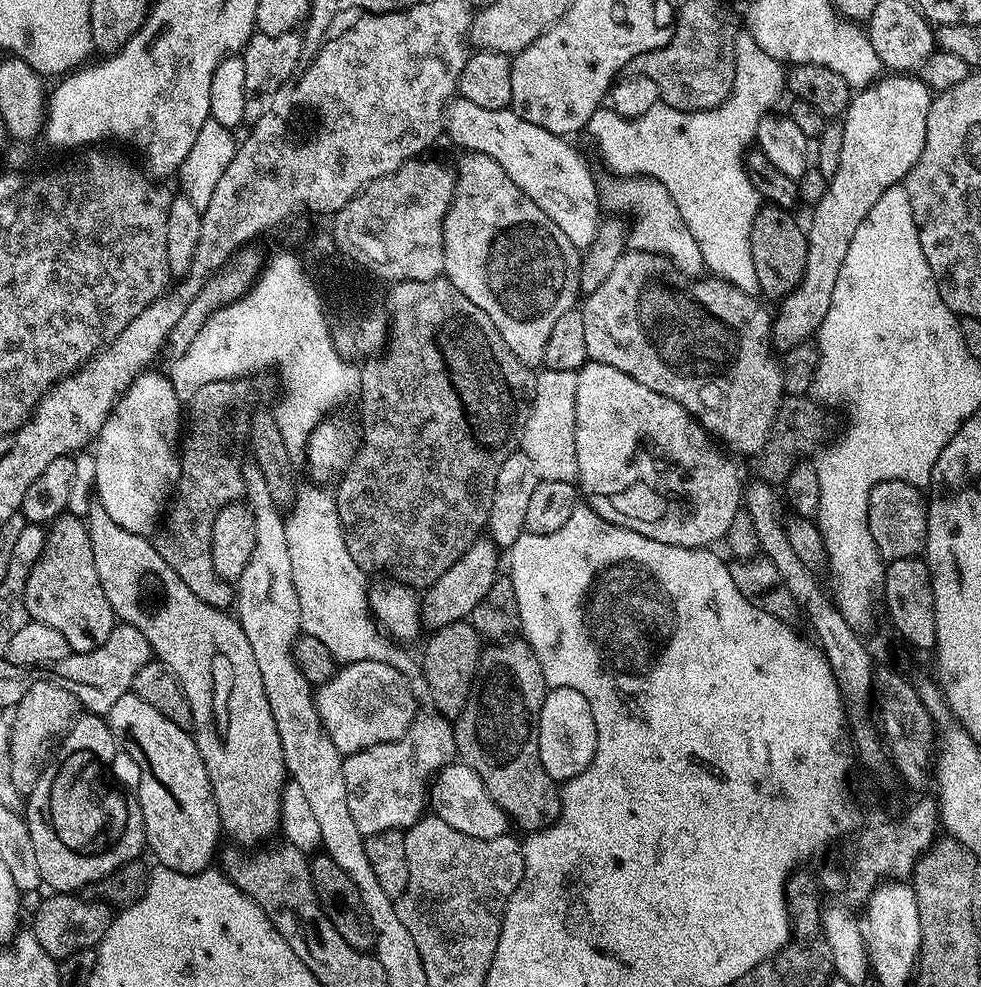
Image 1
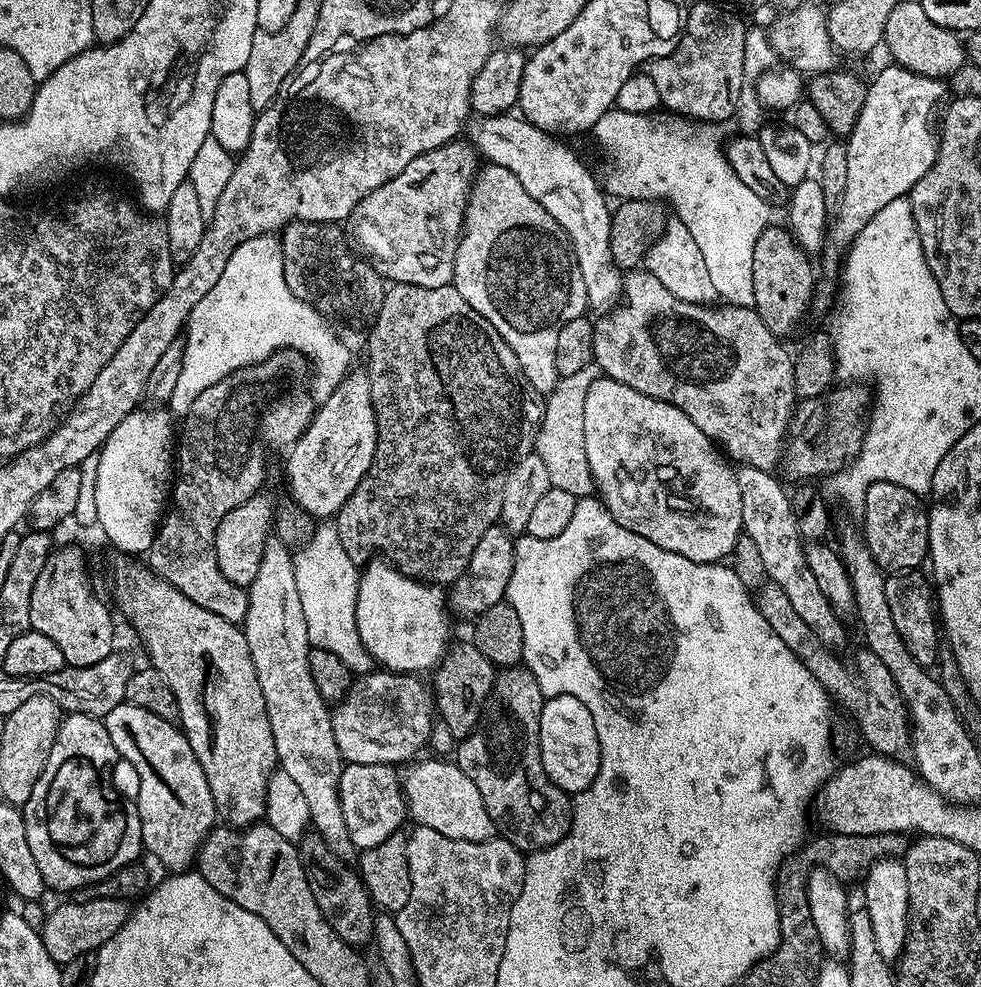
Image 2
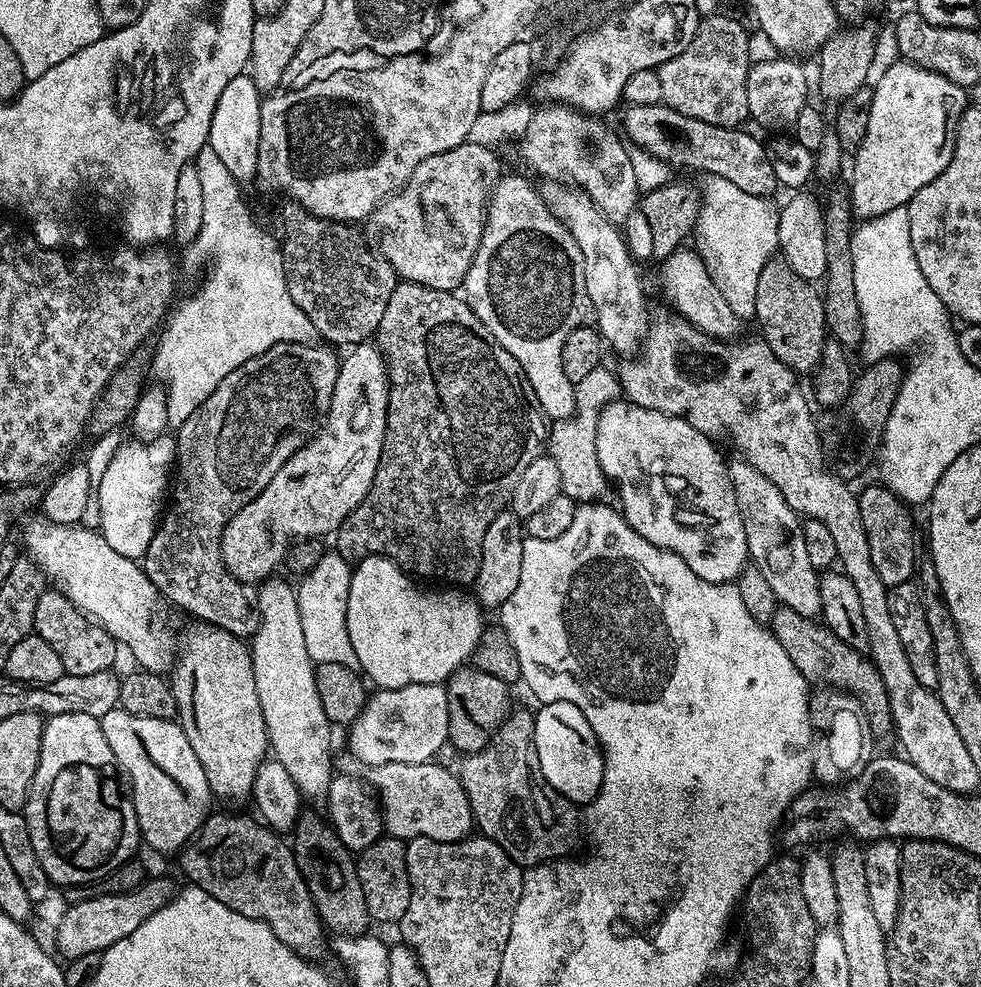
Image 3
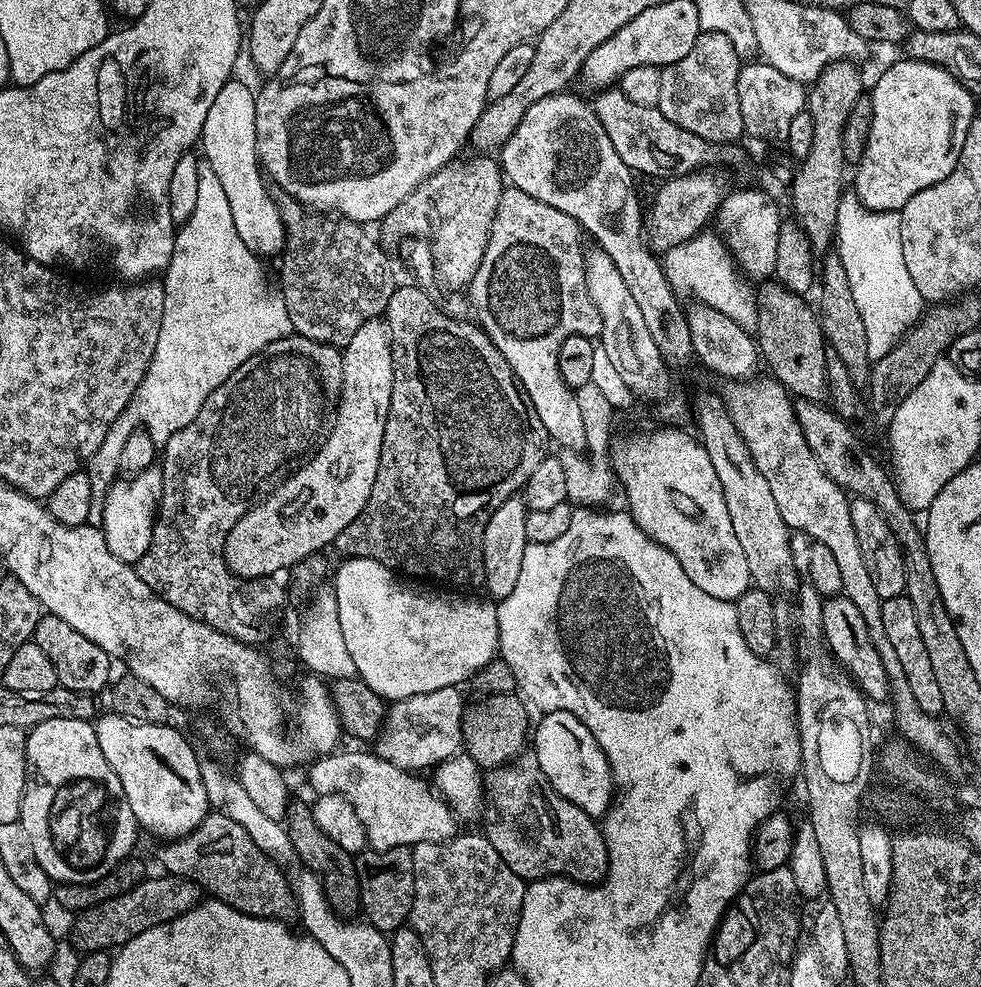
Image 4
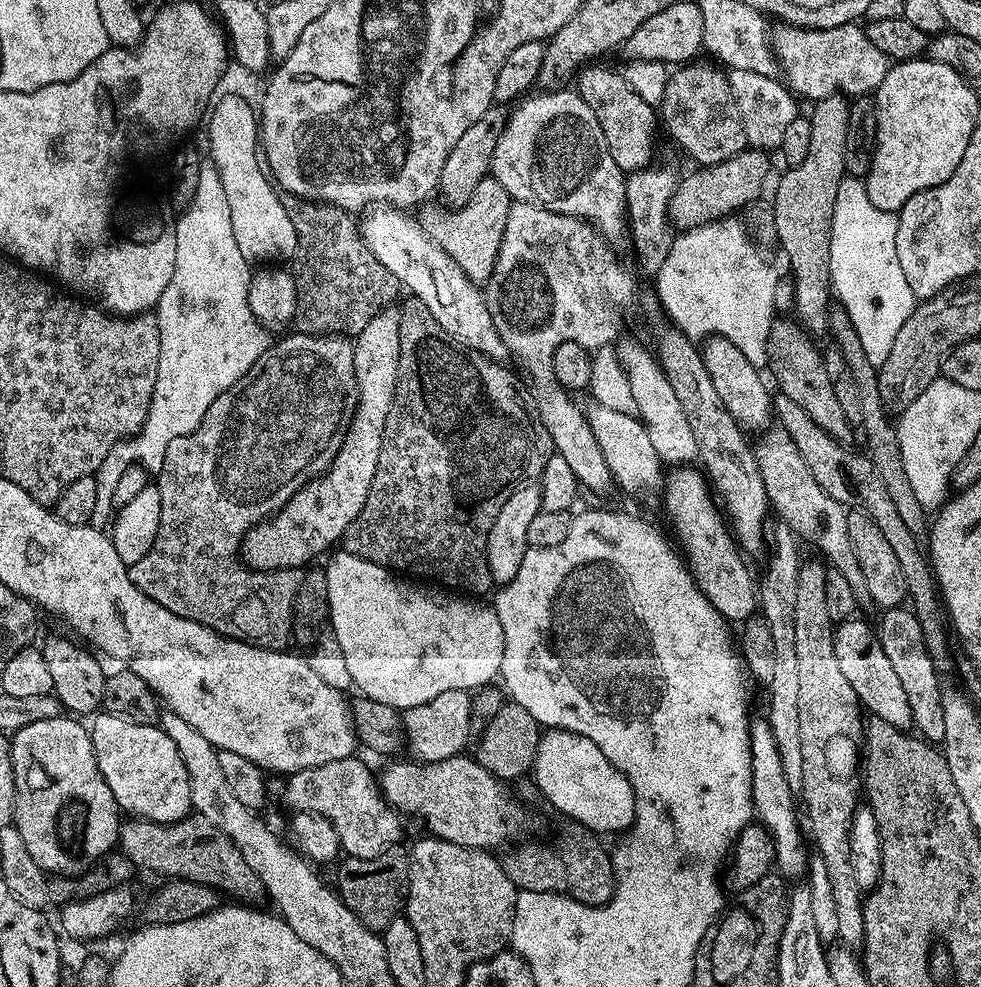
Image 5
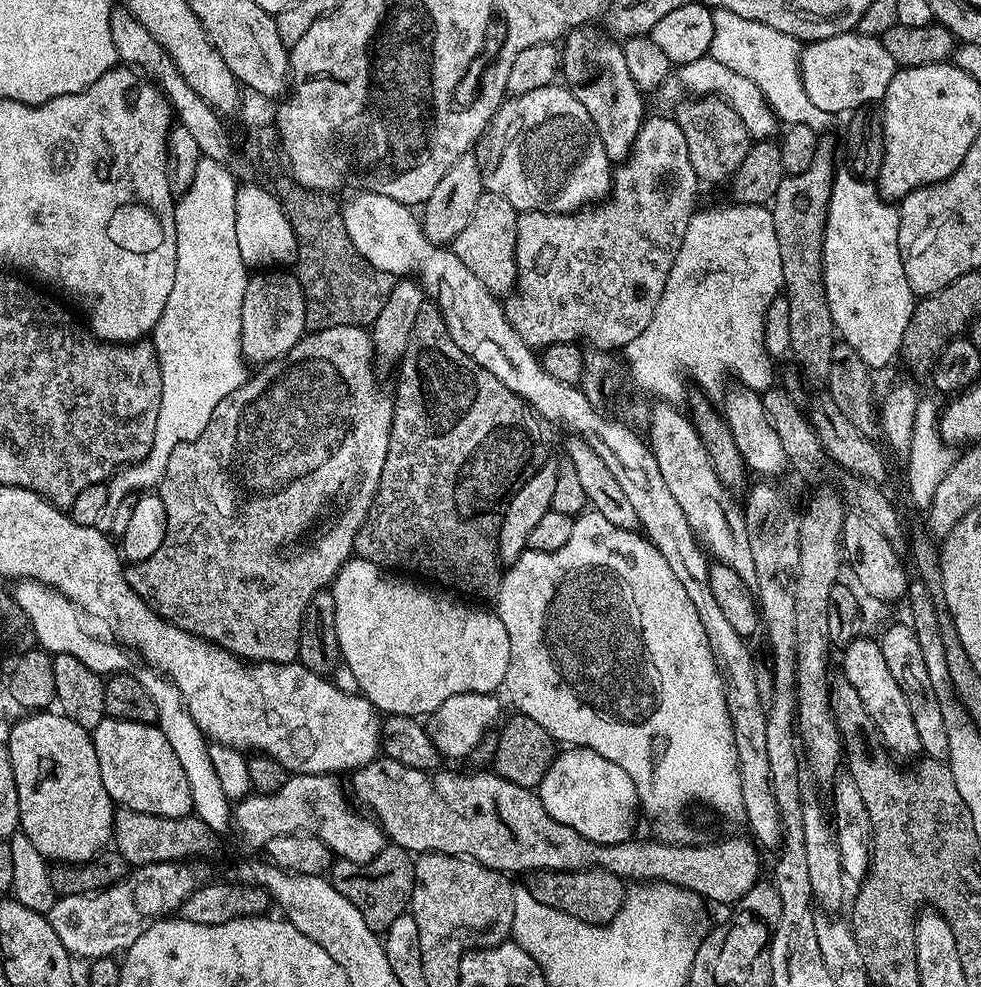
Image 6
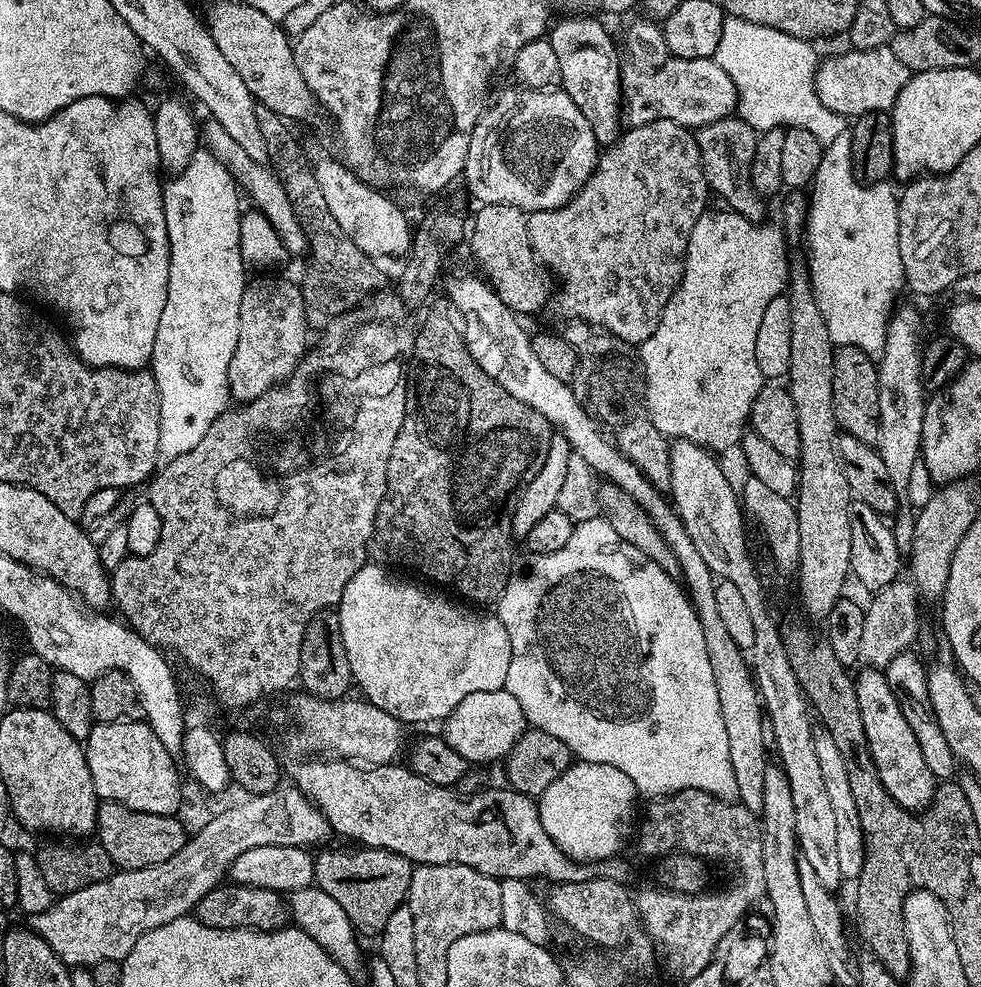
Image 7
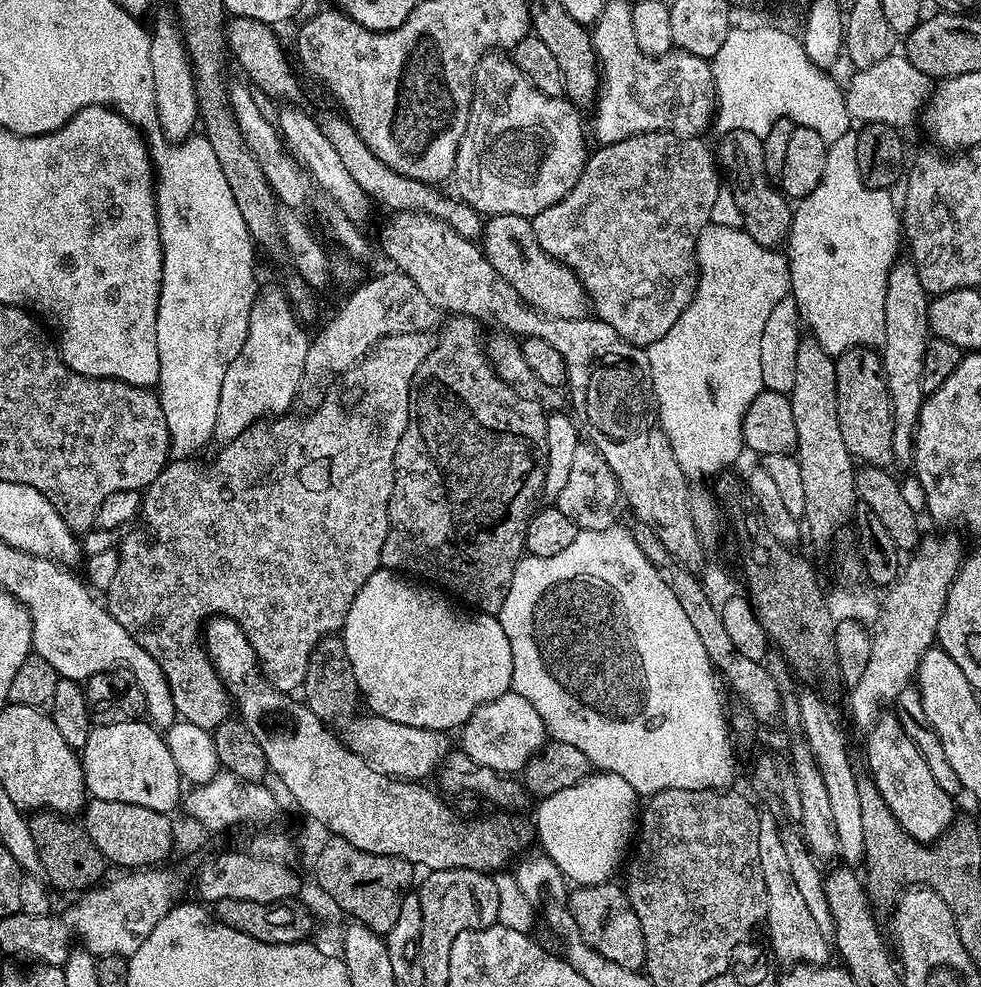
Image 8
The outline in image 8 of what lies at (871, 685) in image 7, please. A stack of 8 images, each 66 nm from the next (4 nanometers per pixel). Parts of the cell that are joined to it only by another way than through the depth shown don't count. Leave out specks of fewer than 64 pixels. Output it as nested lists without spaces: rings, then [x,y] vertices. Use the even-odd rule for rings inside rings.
[[[882,714],[875,720],[875,723],[867,729],[868,745],[865,746],[864,752],[868,755],[868,772],[867,775],[875,782],[878,788],[878,794],[882,794],[882,802],[889,807],[890,814],[894,816],[898,822],[898,826],[902,826],[902,830],[906,830],[906,834],[910,834],[910,838],[914,838],[920,844],[931,844],[941,836],[952,825],[954,813],[952,813],[953,797],[946,794],[946,790],[942,790],[942,786],[938,786],[938,782],[934,782],[934,774],[930,770],[930,766],[926,766],[926,758],[922,758],[922,750],[918,750],[918,746],[914,746],[914,742],[910,742],[910,738],[900,726],[900,719],[895,714]]]

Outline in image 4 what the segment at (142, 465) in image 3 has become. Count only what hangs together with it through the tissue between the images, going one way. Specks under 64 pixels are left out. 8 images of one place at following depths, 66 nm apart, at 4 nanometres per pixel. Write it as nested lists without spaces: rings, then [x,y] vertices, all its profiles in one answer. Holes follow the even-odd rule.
[[[156,466],[148,467],[136,477],[113,483],[109,487],[104,500],[102,531],[106,546],[110,546],[110,554],[114,554],[114,558],[135,566],[146,554],[152,541],[152,527],[156,524],[161,494],[162,474]]]

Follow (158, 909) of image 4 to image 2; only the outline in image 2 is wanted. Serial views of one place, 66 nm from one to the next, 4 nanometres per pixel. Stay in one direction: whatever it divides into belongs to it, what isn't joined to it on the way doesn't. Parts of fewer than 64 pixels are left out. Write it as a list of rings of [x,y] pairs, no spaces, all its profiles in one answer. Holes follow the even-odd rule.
[[[98,898],[90,902],[74,902],[69,899],[65,904],[60,904],[44,920],[44,928],[39,929],[42,942],[46,946],[46,954],[54,958],[54,962],[61,966],[74,962],[74,958],[88,956],[99,952],[100,947],[122,926],[130,915],[130,904],[127,900],[114,898]]]

